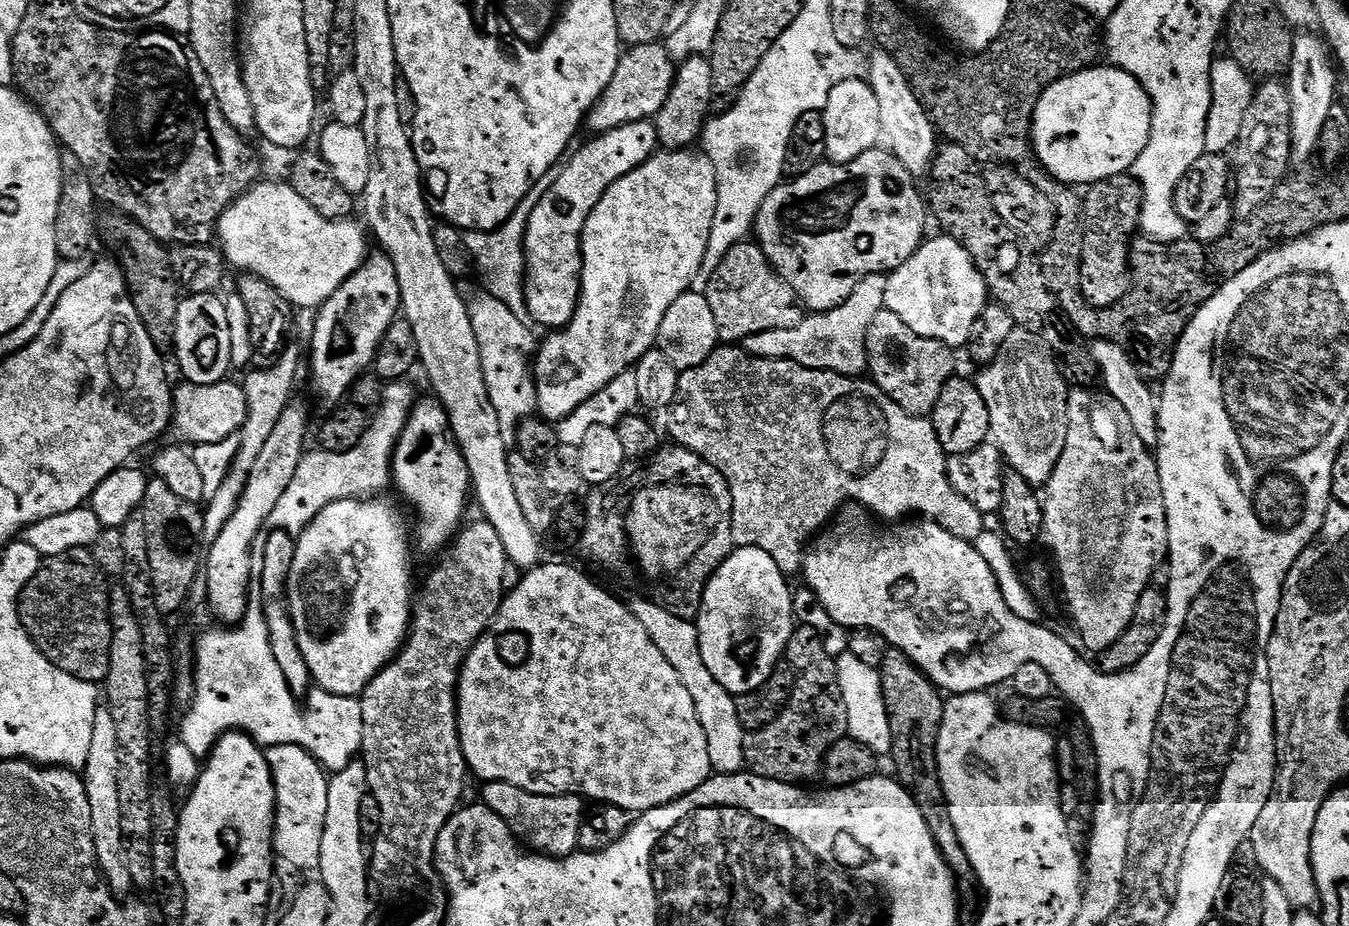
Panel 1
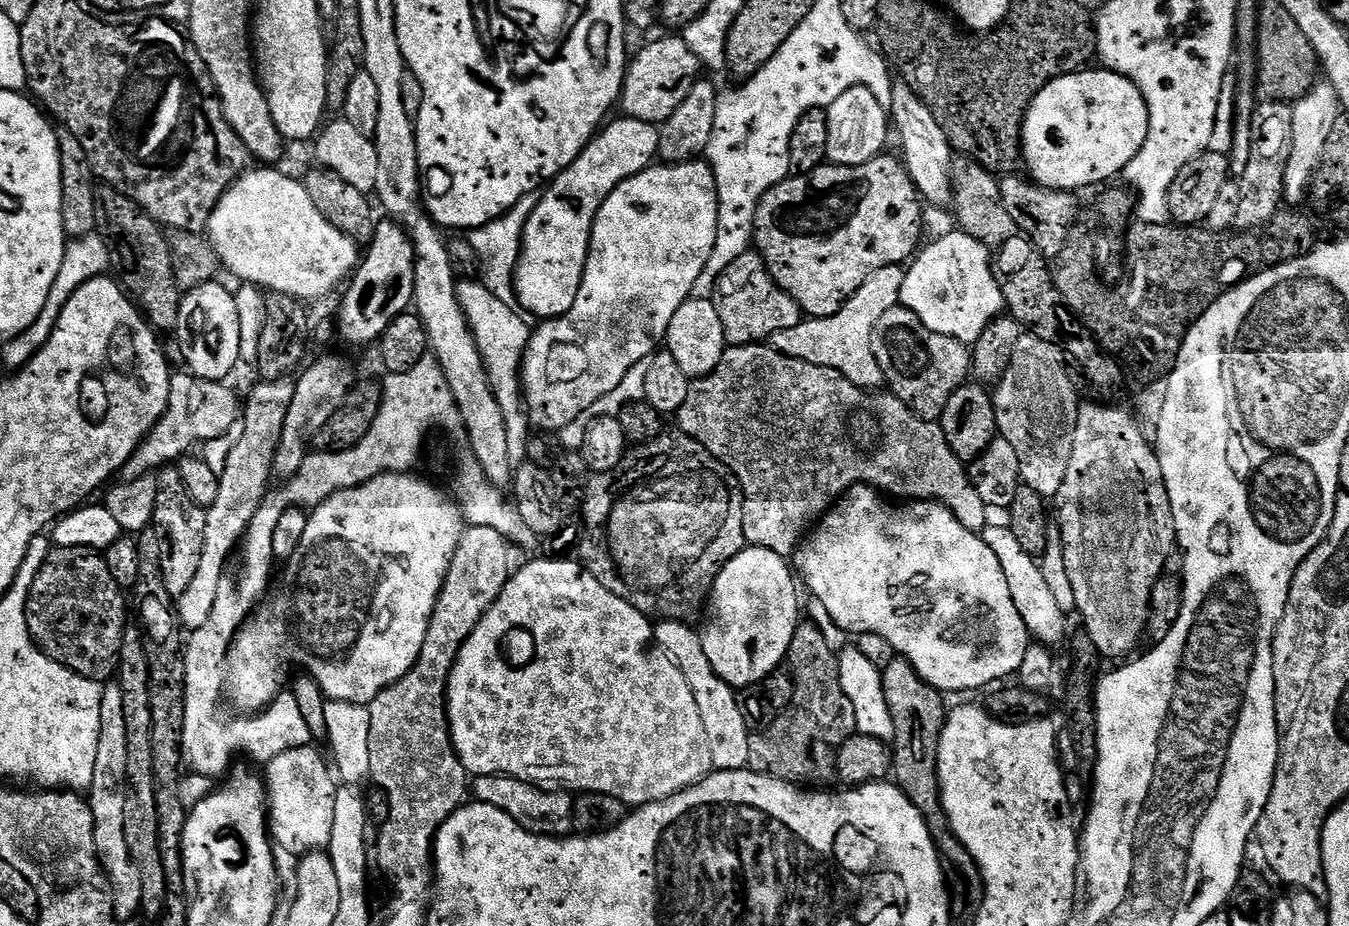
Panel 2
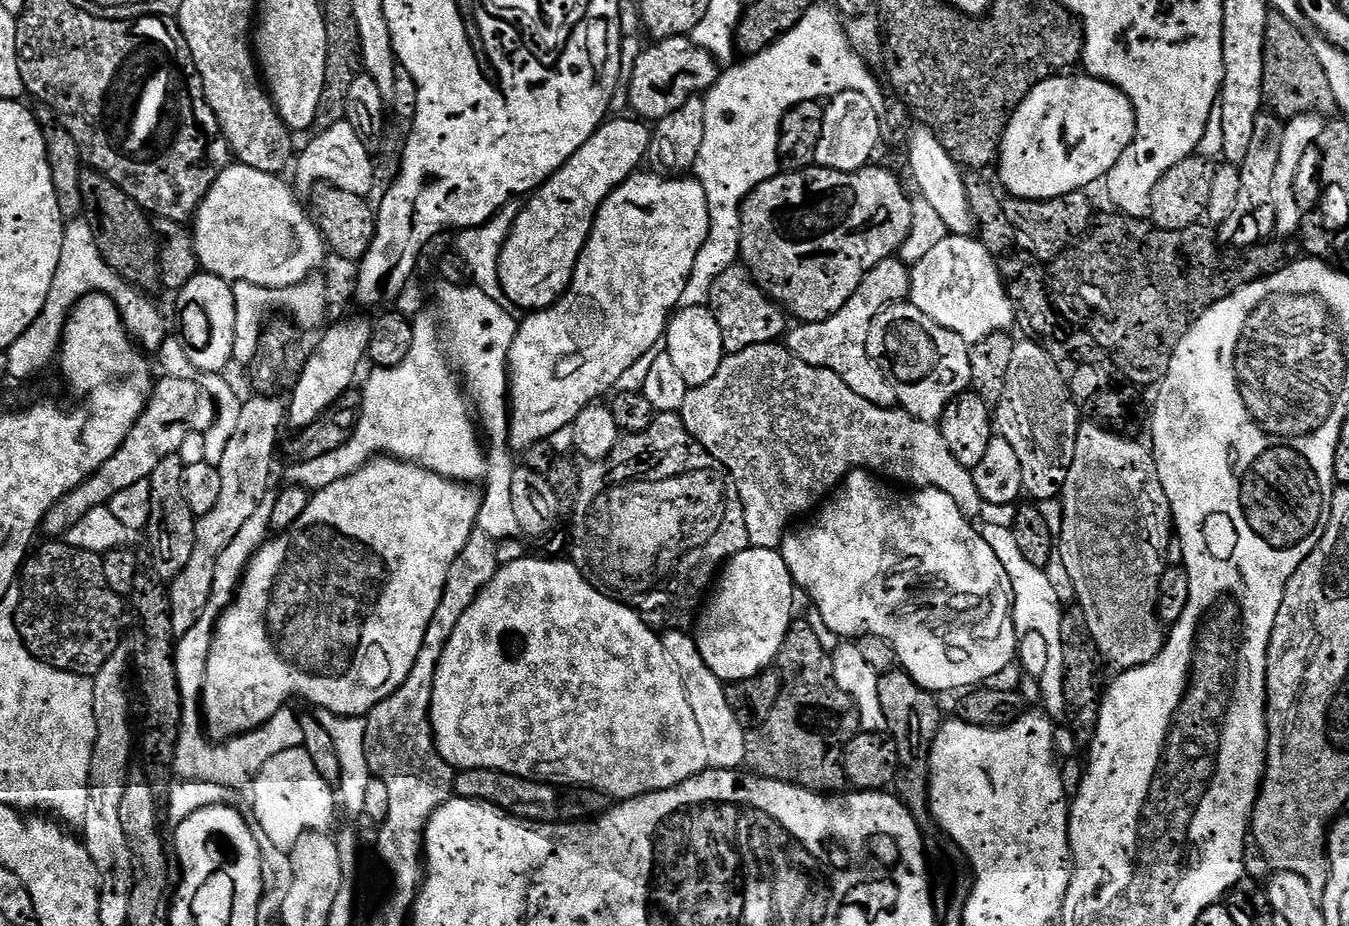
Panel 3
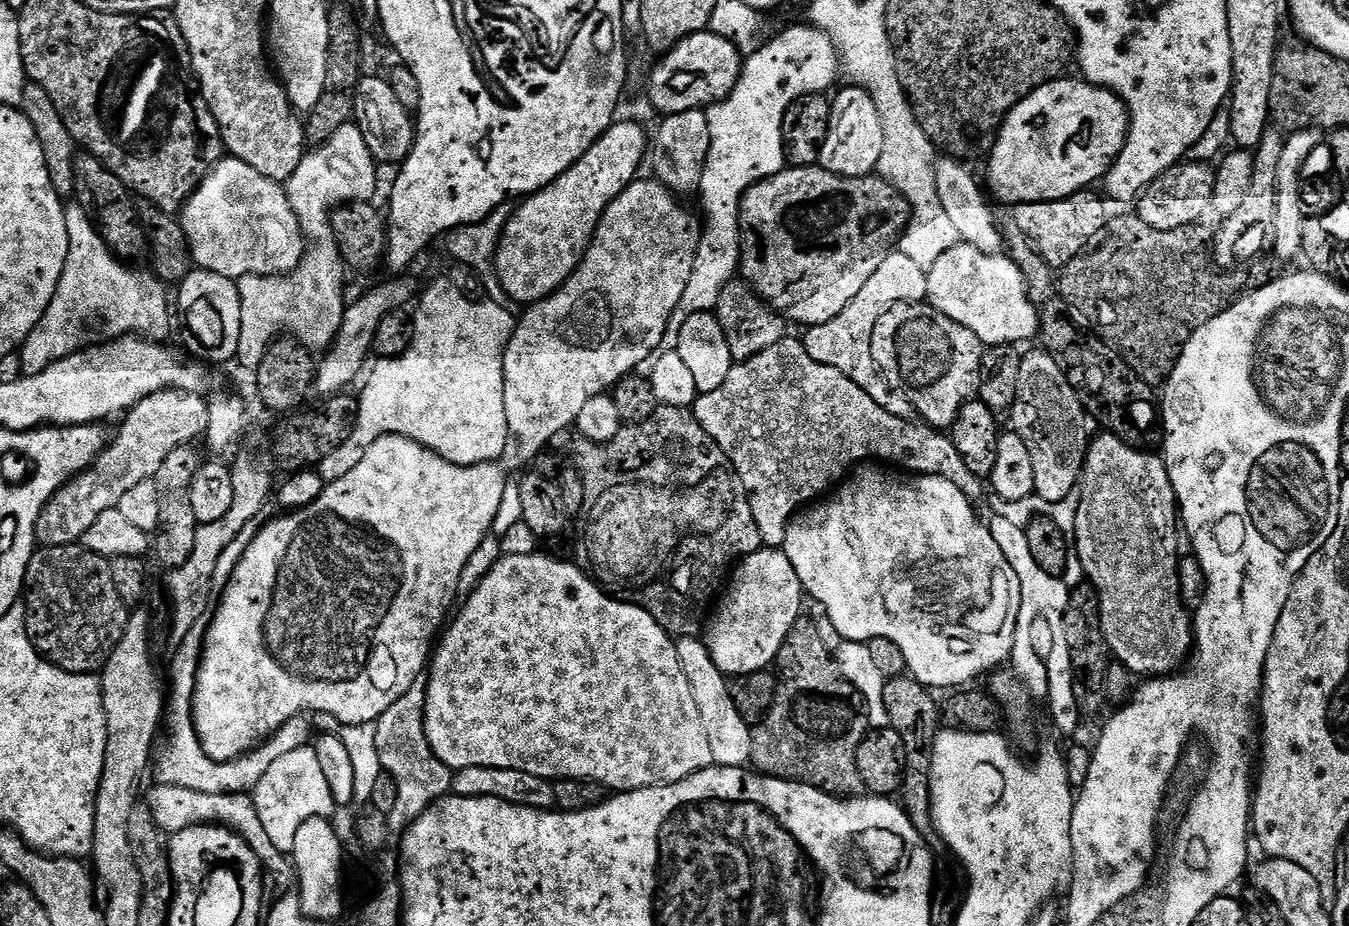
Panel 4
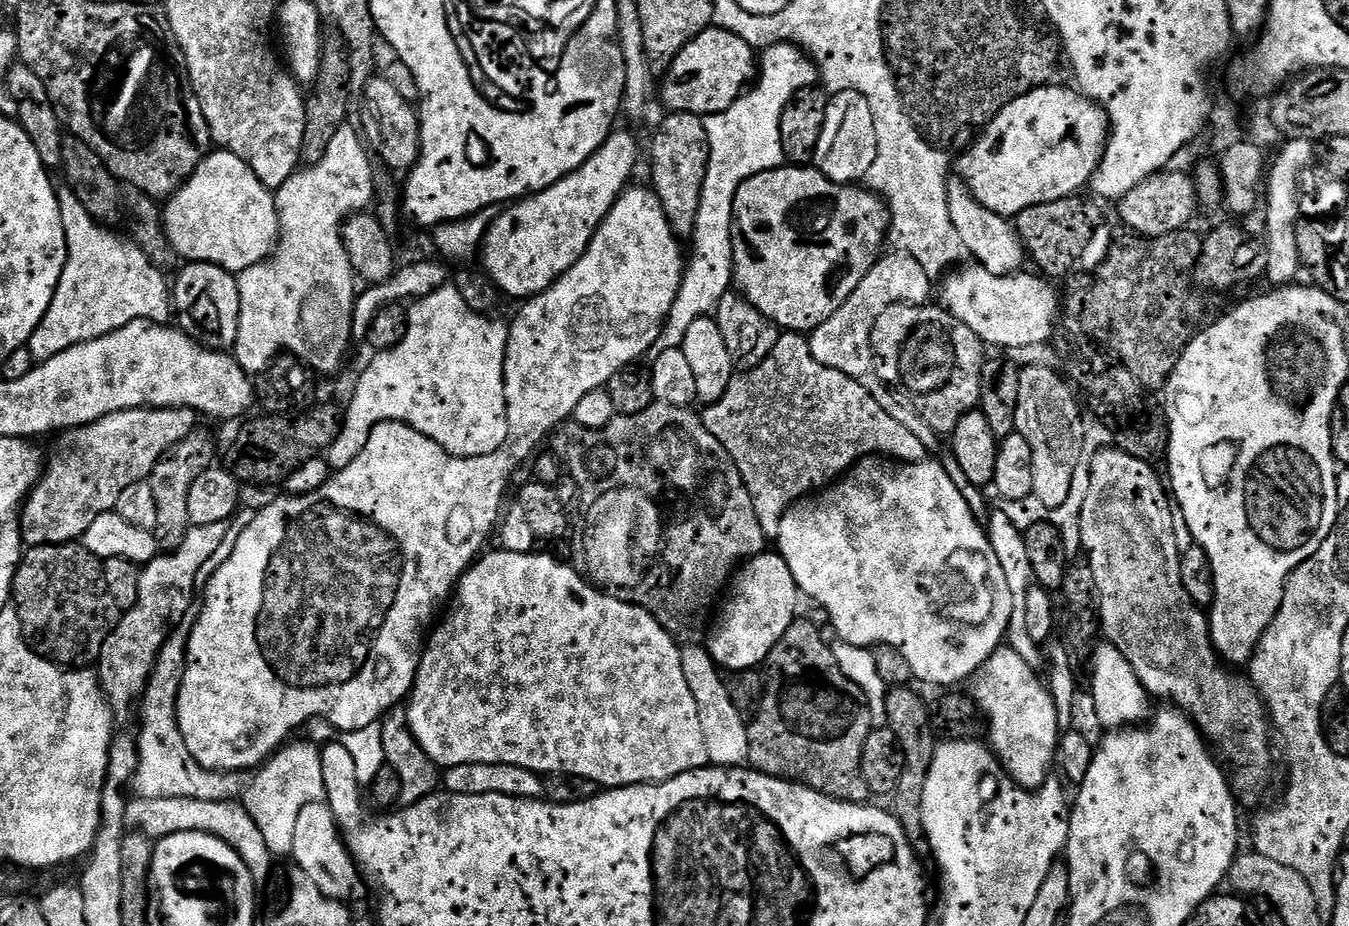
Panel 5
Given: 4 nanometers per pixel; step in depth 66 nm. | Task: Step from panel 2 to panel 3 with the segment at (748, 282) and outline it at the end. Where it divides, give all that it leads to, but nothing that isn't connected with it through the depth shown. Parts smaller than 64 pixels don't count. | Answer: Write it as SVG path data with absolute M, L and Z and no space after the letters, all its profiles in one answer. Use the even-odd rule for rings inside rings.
M740 262L718 276L713 284L710 307L718 318L718 326L722 326L722 342L728 354L779 341L790 328L790 320L783 307L760 288L752 273Z

